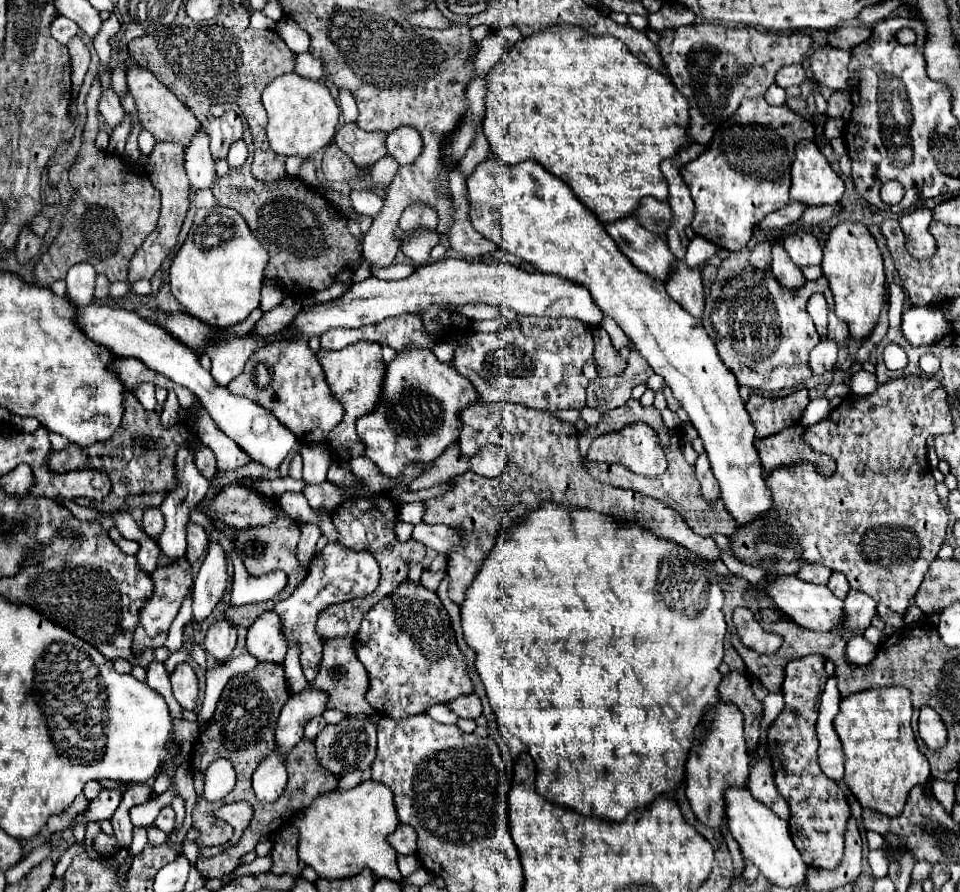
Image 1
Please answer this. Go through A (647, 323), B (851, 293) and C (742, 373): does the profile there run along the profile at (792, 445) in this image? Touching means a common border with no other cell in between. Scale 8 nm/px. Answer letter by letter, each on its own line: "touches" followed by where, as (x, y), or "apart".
A: touches (759, 456)
B: apart
C: apart

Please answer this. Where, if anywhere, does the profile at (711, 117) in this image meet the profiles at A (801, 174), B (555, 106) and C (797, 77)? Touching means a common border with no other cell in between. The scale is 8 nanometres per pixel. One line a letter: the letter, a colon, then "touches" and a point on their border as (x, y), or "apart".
A: apart
B: touches (685, 100)
C: touches (784, 66)

